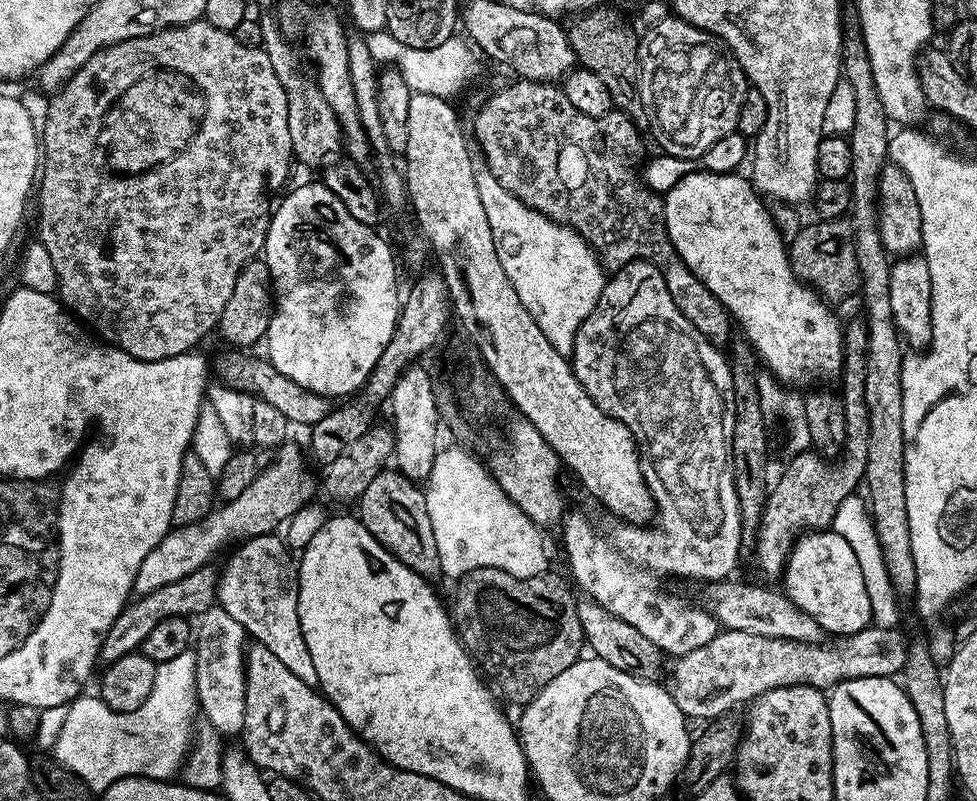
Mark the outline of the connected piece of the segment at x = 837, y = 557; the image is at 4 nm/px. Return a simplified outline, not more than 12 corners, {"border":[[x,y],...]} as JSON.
{"border":[[834,530],[799,537],[782,591],[833,637],[872,624],[862,566]]}

